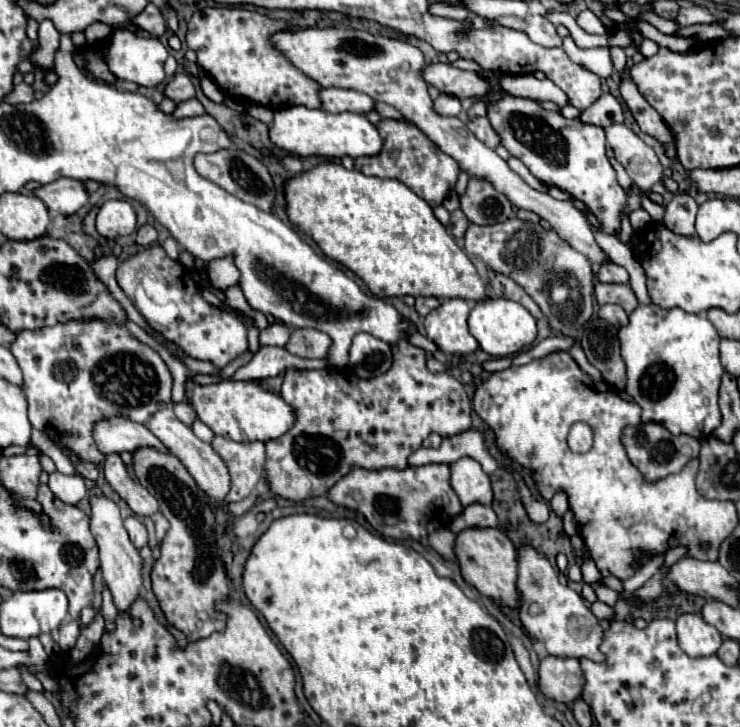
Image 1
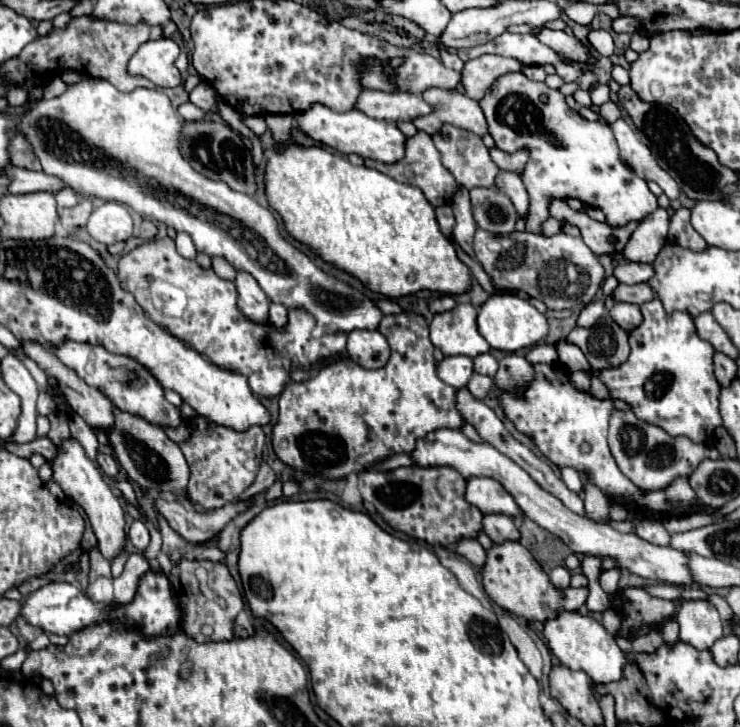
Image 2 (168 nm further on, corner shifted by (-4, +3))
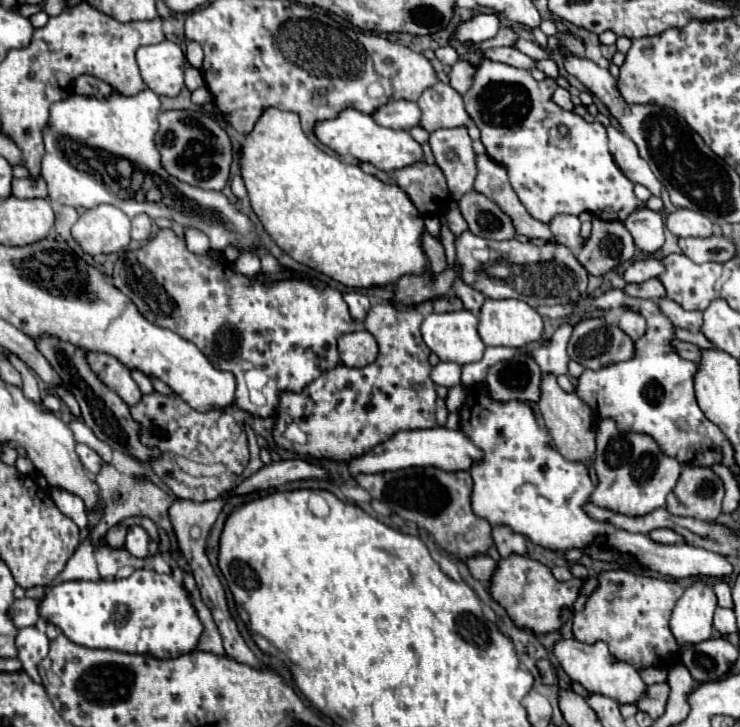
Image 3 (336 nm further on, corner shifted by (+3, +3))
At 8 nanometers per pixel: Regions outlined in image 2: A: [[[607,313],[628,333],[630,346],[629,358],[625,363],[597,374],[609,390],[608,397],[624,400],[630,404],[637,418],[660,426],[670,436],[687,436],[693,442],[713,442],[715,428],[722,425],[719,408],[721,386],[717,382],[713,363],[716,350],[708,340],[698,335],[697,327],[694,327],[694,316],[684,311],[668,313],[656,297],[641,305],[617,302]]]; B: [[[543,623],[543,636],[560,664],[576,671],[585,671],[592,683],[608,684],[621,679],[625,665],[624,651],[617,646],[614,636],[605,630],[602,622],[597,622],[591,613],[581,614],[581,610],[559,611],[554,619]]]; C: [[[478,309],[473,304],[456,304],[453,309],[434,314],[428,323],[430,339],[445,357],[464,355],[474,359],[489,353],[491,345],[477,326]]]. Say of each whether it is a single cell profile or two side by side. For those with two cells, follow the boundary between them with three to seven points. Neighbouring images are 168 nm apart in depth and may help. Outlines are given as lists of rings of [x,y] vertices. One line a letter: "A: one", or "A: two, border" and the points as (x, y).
A: two, border (640, 305), (641, 320), (628, 333)
B: one
C: one

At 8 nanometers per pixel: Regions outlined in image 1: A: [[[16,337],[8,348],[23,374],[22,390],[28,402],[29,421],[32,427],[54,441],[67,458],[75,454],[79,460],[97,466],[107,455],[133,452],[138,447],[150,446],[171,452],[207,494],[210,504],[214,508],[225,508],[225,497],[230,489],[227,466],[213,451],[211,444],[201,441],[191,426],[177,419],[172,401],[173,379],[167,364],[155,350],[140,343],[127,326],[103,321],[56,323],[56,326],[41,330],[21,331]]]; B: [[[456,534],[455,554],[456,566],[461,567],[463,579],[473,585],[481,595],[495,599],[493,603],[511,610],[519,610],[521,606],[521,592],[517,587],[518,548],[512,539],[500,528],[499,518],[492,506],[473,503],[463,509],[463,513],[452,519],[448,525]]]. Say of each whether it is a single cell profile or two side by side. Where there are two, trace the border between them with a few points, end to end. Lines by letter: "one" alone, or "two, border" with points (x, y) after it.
A: two, border (168, 451), (140, 422), (110, 415), (99, 419), (91, 431), (92, 441), (104, 456)
B: two, border (499, 528), (469, 527), (456, 534)

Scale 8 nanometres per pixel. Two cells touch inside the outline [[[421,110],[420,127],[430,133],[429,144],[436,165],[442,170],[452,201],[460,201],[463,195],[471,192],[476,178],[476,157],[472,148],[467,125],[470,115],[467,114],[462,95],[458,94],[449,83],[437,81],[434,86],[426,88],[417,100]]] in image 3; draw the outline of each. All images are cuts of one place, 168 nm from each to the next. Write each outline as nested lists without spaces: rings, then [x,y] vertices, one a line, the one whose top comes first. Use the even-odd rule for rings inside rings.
[[[437,81],[434,86],[422,92],[417,103],[421,110],[419,126],[429,133],[468,125],[471,121],[465,110],[462,95],[451,88],[449,83]]]
[[[467,125],[430,133],[429,144],[442,170],[452,201],[471,192],[476,178],[476,157]]]

